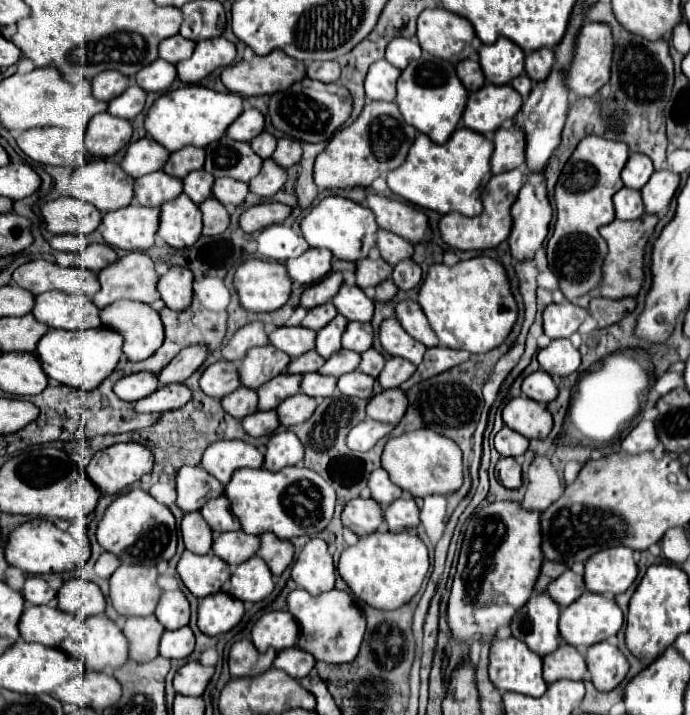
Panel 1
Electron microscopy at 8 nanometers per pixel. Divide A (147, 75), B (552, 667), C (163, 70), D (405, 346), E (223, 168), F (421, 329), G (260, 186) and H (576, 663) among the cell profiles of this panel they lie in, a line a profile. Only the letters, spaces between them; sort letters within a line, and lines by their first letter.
A C
B H
D
E
F
G

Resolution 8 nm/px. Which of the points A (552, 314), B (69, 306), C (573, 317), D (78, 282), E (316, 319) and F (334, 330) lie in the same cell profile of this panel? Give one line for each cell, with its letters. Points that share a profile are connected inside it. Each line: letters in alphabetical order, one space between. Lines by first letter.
A C
B
D
E
F

